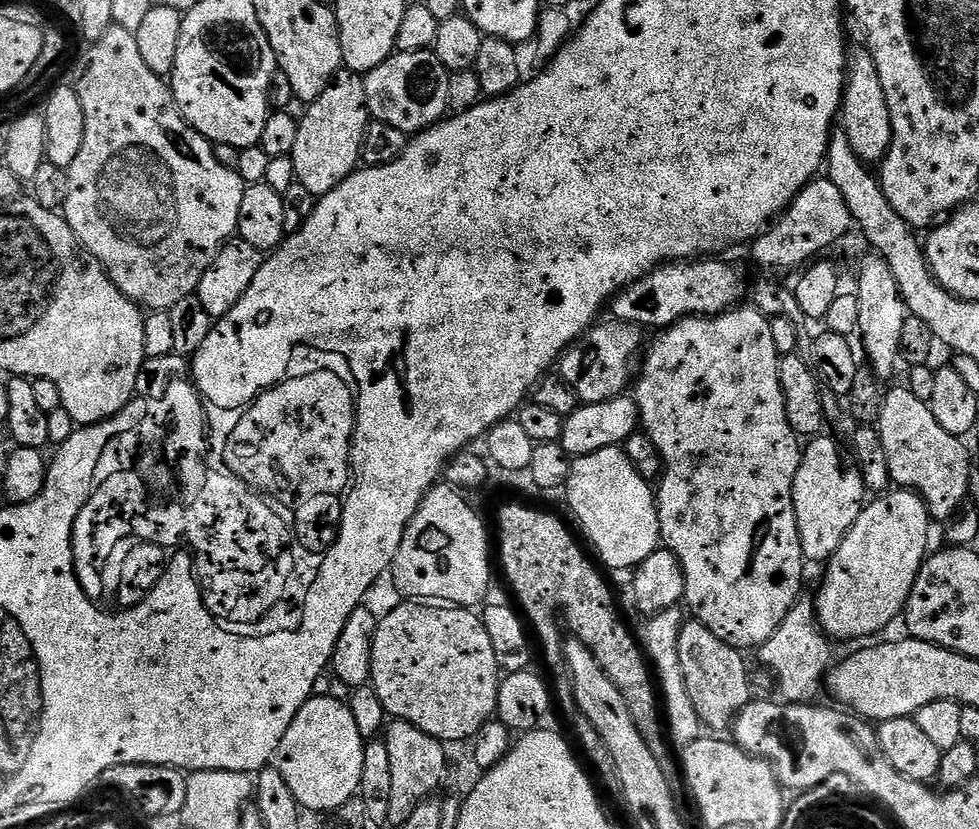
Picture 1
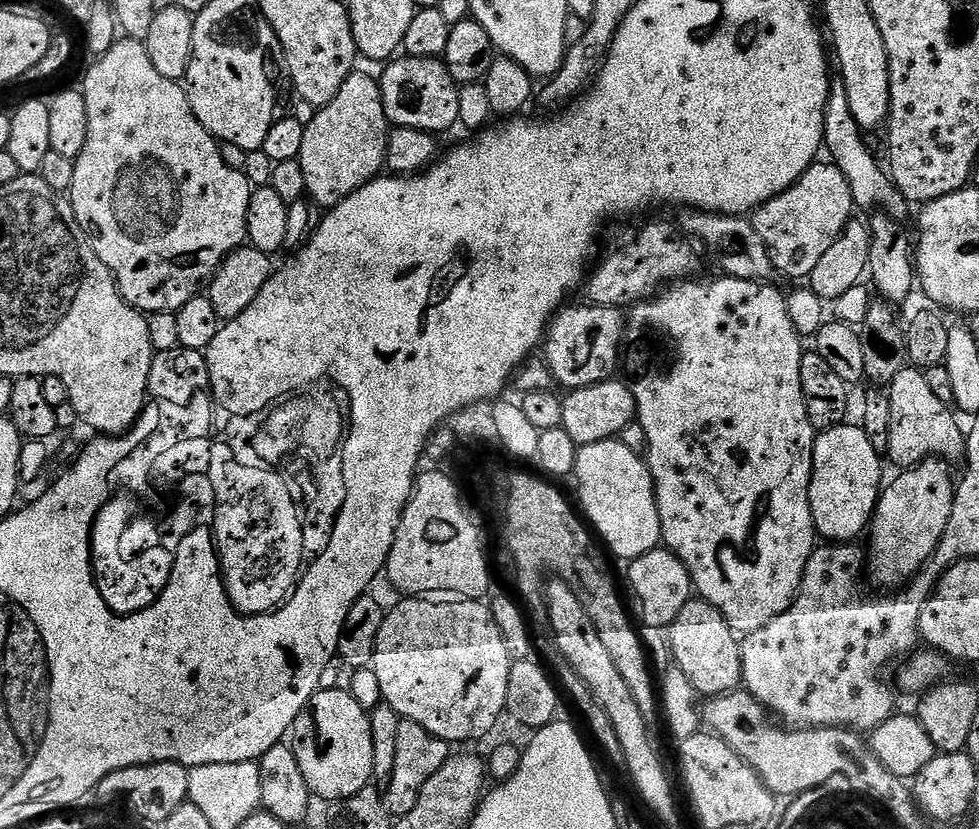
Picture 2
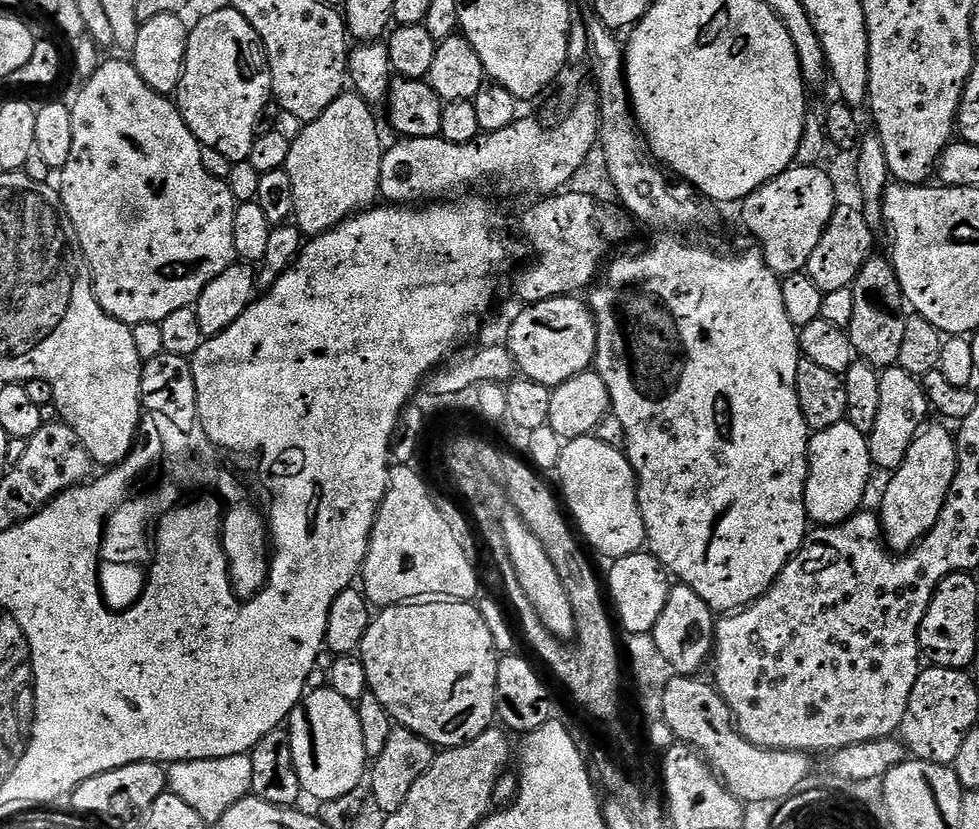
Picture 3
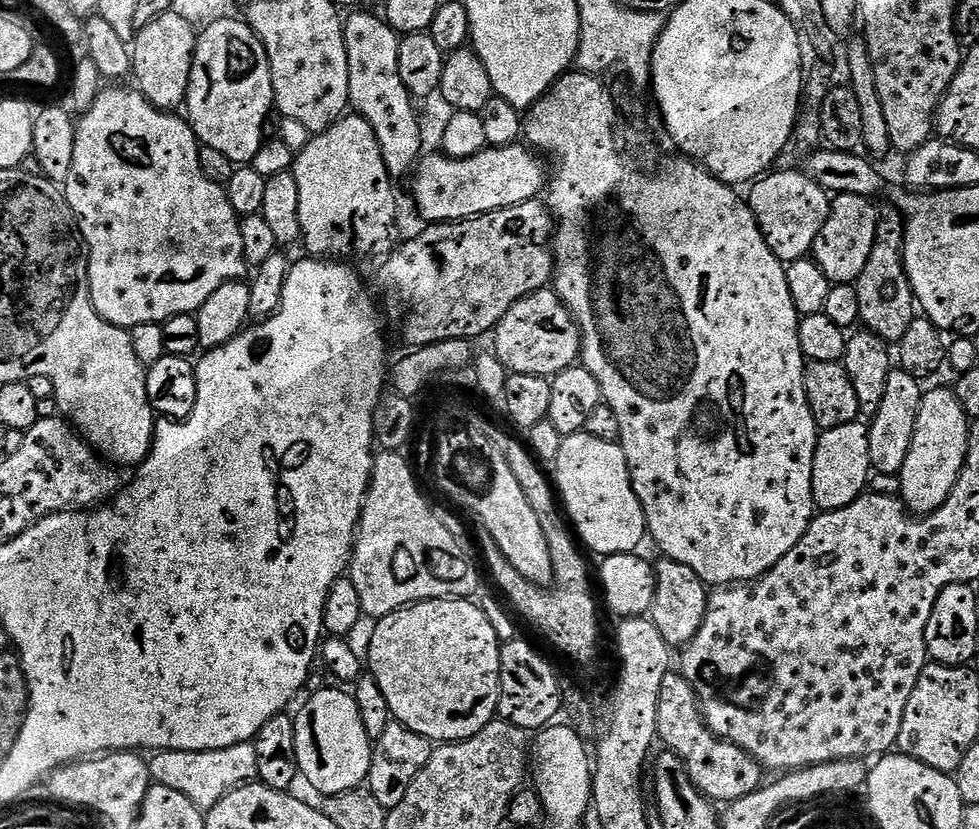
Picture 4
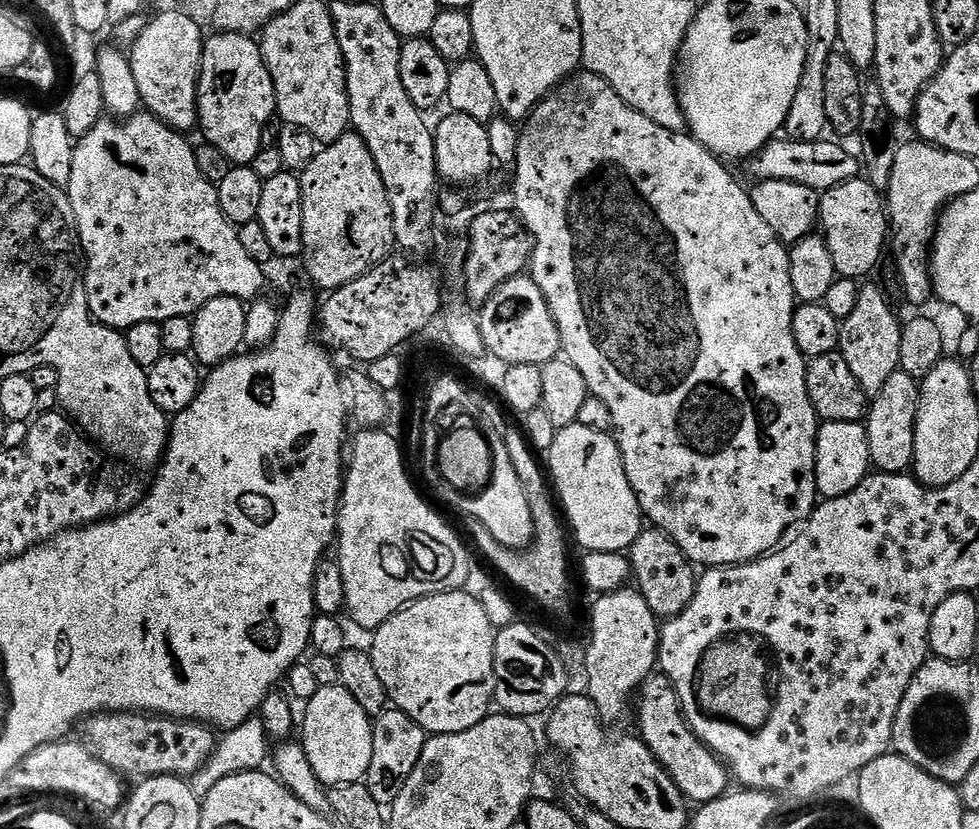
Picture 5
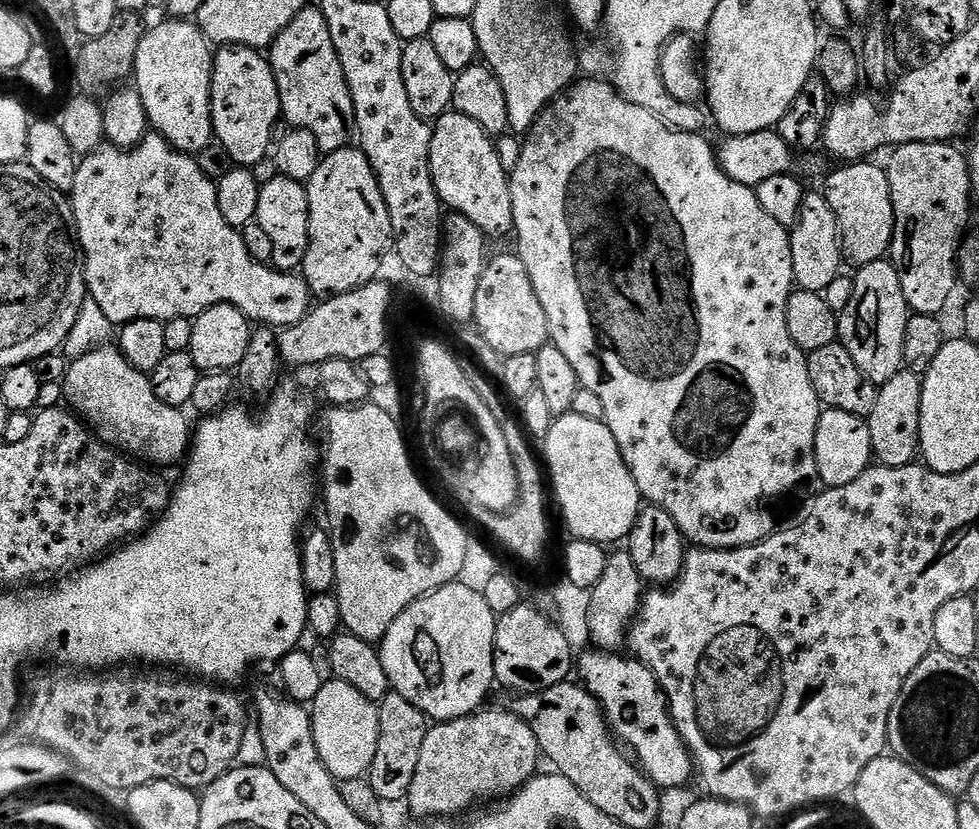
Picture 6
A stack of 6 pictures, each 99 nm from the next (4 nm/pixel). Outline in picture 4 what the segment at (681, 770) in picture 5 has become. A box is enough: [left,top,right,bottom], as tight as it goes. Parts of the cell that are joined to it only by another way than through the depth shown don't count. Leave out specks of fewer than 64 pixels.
[656,670,761,806]

